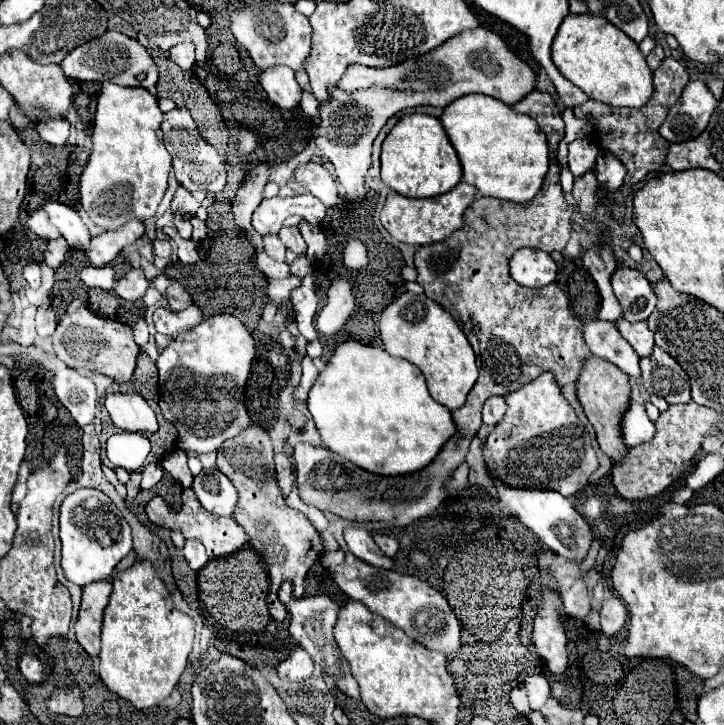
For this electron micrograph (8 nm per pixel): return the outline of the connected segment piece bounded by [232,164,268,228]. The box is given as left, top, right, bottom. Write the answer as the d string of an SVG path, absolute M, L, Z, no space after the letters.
M258 164L242 182L242 186L236 192L236 198L232 200L232 212L234 212L234 220L236 224L246 224L242 228L252 228L250 218L254 214L254 210L258 208L258 204L262 202L262 190L268 178L268 166L266 164Z

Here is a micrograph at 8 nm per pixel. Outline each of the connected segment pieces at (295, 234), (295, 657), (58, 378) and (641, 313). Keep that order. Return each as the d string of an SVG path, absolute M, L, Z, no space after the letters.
M284 226L284 228L278 232L278 236L280 236L280 240L284 242L284 246L290 248L292 252L296 252L296 254L306 252L306 242L304 242L304 238L302 238L302 234L300 234L300 230L298 230L296 226L292 226L292 228Z
M296 648L280 666L278 666L278 676L288 682L302 682L312 676L314 662L312 658L302 650Z
M58 364L54 370L54 390L64 408L72 414L78 426L86 426L96 416L96 388L94 382L76 370Z
M620 266L612 274L612 290L622 306L622 316L628 322L640 322L646 320L654 306L656 306L656 296L650 288L650 282L646 276L636 270L636 268L626 268Z

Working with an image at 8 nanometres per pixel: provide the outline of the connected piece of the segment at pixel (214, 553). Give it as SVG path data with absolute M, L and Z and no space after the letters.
M184 490L182 492L182 504L180 508L172 508L168 502L164 502L160 496L154 496L146 506L144 512L148 516L148 520L158 526L158 528L166 528L170 532L180 532L186 540L194 538L198 542L204 544L206 552L210 558L220 558L220 556L228 556L232 552L238 552L240 548L246 548L248 540L246 534L242 532L242 528L238 528L238 524L234 524L232 518L220 518L220 516L210 516L200 504L198 498L194 496L192 490Z

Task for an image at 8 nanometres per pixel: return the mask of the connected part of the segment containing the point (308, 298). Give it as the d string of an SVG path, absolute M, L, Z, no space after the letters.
M306 276L304 278L304 286L296 288L292 292L292 304L296 308L296 322L298 322L298 330L300 334L312 342L318 338L318 332L314 328L314 314L318 308L318 300L314 294L314 276Z

